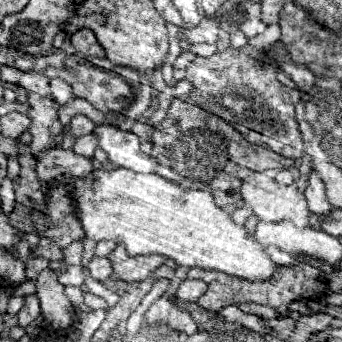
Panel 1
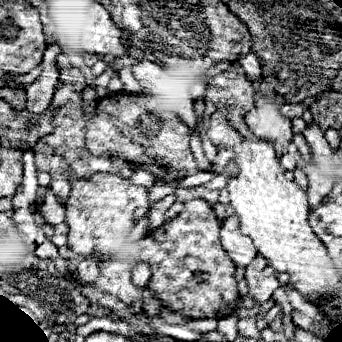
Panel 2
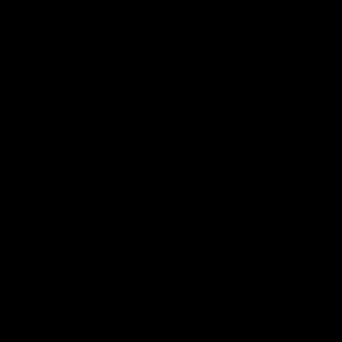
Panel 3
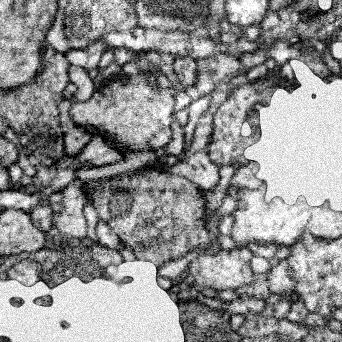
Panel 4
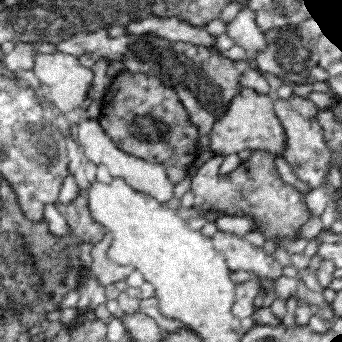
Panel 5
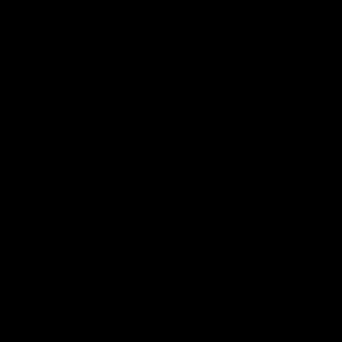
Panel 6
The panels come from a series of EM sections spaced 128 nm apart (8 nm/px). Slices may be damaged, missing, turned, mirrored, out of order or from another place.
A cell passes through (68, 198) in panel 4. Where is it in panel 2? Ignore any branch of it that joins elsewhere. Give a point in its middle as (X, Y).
(155, 80)

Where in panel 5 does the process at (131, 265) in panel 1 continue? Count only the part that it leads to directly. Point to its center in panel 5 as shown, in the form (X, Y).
(106, 272)

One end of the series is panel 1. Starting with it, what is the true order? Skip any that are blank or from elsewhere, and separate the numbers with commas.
1, 5, 2, 4

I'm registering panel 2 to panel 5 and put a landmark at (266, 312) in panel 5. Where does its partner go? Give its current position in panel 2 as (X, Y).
(282, 296)

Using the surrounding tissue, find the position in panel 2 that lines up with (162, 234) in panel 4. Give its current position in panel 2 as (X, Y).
(214, 118)

